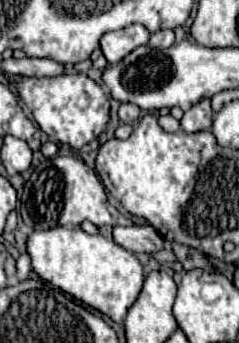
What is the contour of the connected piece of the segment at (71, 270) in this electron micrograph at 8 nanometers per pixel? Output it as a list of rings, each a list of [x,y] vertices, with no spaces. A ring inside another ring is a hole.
[[[78,227],[34,231],[26,241],[26,251],[32,259],[32,271],[40,279],[98,309],[114,323],[124,321],[144,283],[144,271],[134,253],[122,249],[118,243],[106,239],[104,235],[88,235]]]

